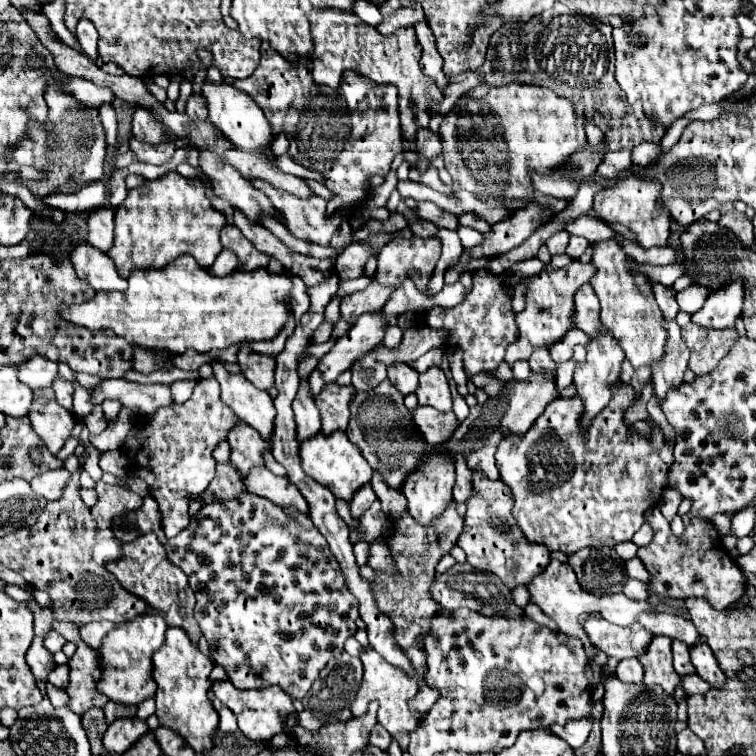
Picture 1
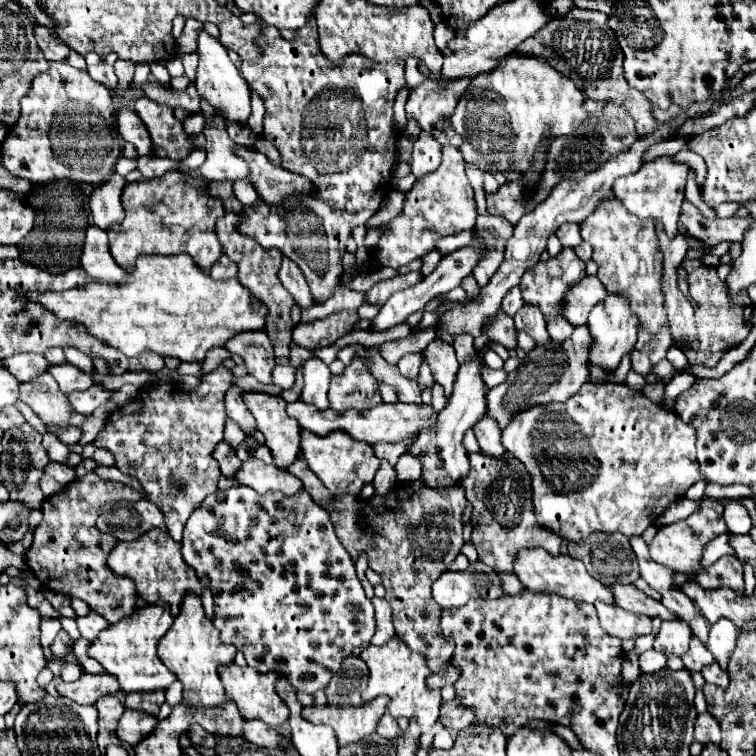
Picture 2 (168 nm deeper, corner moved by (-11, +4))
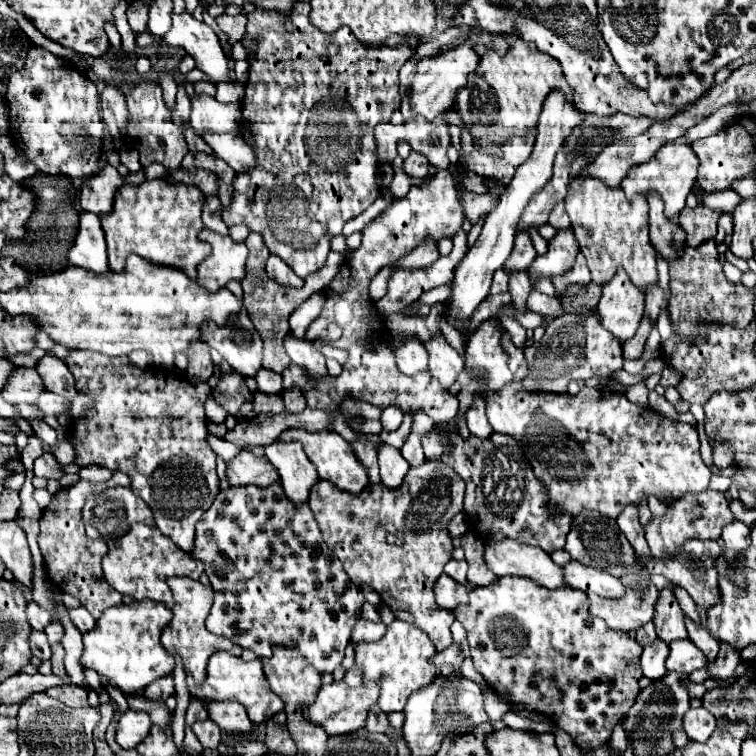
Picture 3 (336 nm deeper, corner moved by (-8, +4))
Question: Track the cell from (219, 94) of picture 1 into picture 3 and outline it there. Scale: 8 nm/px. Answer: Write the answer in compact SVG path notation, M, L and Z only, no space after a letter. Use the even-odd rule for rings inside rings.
M188 11L172 13L172 29L164 35L164 41L174 47L182 47L194 57L196 67L206 73L214 83L228 81L230 69L224 49L220 47L218 35L202 21L196 21Z

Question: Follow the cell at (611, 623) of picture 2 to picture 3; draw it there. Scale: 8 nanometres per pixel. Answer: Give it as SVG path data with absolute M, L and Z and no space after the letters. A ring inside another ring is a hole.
M634 565L634 569L626 569L624 575L620 575L620 581L624 581L628 595L616 601L608 601L592 593L588 595L590 613L604 619L612 629L634 631L636 627L652 619L650 605L656 603L658 589L652 583L650 573L640 565Z

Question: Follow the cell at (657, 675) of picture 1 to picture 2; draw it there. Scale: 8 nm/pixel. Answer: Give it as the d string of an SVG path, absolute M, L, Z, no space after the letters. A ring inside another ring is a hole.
M679 621L679 625L661 625L655 637L655 649L665 655L685 655L691 641L691 629L687 623Z

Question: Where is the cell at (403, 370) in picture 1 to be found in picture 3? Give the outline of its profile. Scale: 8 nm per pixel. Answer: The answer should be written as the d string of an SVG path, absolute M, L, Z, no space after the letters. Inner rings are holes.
M410 337L396 349L396 361L402 373L412 375L428 369L428 351L418 337Z

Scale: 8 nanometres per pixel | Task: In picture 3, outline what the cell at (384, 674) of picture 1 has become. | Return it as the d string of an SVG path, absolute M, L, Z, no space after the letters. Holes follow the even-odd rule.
M394 619L388 625L388 631L380 641L374 641L374 643L360 641L354 645L354 651L356 651L356 663L362 665L364 669L364 683L374 681L382 689L378 705L384 713L402 711L408 697L416 689L430 685L432 677L436 677L436 669L432 665L432 657L436 655L436 649L430 637L420 627L400 619Z

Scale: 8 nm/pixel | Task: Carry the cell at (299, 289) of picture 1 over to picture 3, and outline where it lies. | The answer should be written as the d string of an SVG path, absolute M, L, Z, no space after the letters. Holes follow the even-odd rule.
M276 255L268 257L266 273L272 281L276 281L280 285L290 285L290 287L304 285L304 279L296 277L296 273L292 273L292 269L288 269L288 265L284 265L284 261L280 261L280 257L276 257Z

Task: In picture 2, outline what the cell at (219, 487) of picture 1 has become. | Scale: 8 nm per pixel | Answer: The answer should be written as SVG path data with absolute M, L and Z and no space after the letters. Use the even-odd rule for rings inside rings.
M217 449L217 451L215 451L215 459L217 459L217 463L219 463L221 473L223 473L225 477L229 477L229 479L235 479L237 469L239 469L239 465L241 465L241 461L239 461L237 455L235 455L235 451Z

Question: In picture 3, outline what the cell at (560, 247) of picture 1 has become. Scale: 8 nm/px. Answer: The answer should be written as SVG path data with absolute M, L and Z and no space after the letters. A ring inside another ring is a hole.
M558 203L558 205L550 211L550 219L548 219L548 223L550 223L554 229L568 229L568 227L570 227L568 213L564 211L564 203Z

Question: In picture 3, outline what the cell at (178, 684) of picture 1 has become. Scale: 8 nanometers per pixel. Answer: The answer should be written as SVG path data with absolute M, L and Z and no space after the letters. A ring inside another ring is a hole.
M168 577L168 587L170 587L176 603L172 607L174 619L164 627L162 645L168 649L168 653L178 653L180 659L184 661L184 669L194 677L196 683L200 683L200 681L204 681L204 669L206 669L208 657L212 653L230 651L234 655L240 655L242 649L240 649L240 645L228 641L226 637L214 635L206 629L204 621L206 621L206 615L210 613L212 601L214 601L214 591L210 585L206 587L200 581L194 581L188 577Z

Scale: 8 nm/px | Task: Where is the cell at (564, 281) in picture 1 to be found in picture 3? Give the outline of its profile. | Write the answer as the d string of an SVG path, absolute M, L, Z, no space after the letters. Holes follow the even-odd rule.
M572 229L556 231L556 235L548 241L548 253L542 257L536 257L536 261L528 269L530 279L536 281L542 273L548 277L566 273L568 269L572 269L578 251L580 251L580 245L578 245Z

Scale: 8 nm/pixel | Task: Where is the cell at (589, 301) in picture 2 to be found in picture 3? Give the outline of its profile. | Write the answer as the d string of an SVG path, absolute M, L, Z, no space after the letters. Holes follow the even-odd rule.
M536 289L530 291L526 303L528 303L528 309L530 309L530 311L540 313L540 315L546 315L546 317L560 317L560 315L564 313L562 303L560 303L556 297L542 295L542 293L538 293Z

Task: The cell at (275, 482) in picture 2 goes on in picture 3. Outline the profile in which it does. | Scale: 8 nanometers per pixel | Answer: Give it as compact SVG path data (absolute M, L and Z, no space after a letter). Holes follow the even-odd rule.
M240 451L226 467L226 479L230 485L272 485L278 481L274 465L266 457L258 457L252 451Z

